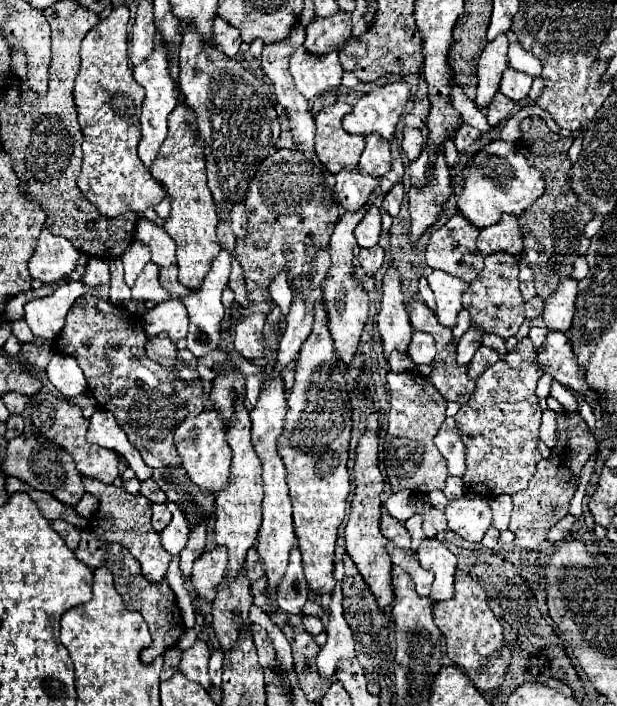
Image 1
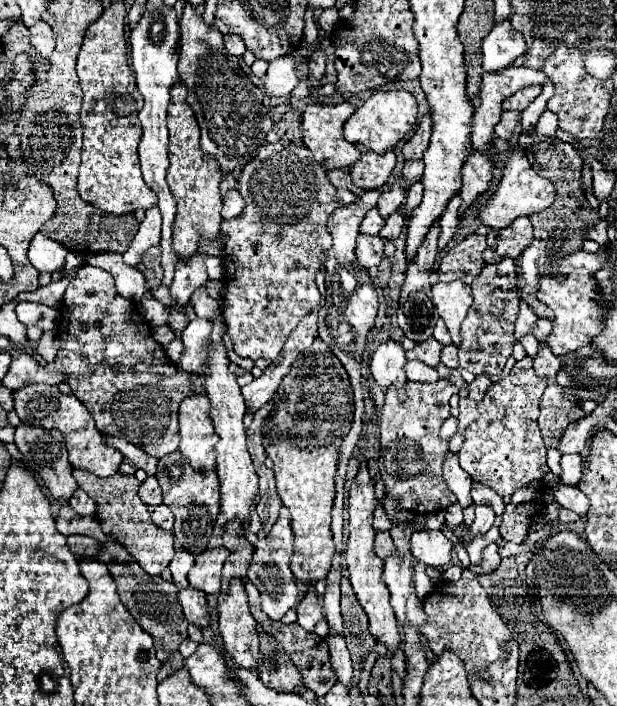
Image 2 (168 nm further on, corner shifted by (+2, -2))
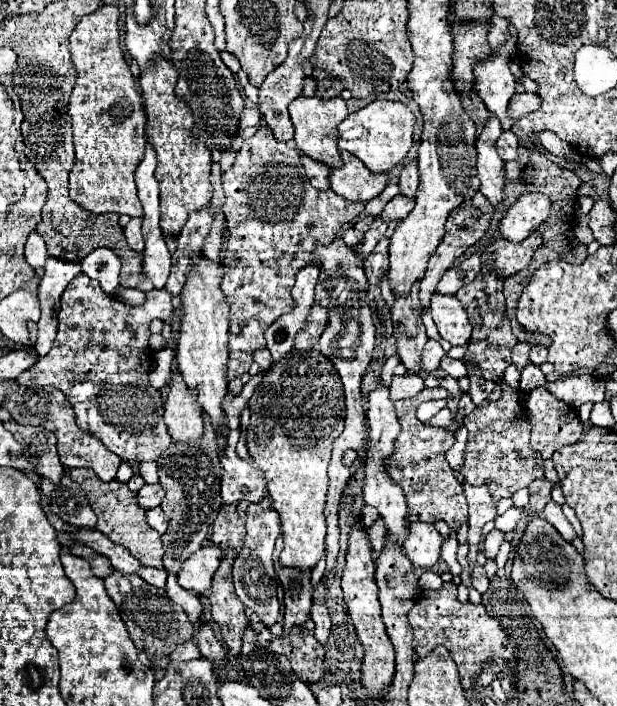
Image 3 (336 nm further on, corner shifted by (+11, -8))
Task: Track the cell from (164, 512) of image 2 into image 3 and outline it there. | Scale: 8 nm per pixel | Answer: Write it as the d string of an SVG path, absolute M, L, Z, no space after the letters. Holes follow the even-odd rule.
M159 506L147 512L147 524L149 524L153 530L157 530L159 534L163 534L163 532L167 530L167 518L163 516L163 510L161 510Z

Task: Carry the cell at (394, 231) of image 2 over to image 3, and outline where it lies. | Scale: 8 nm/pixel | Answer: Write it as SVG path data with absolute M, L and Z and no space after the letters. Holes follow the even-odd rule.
M381 238L381 242L373 248L373 252L363 260L369 284L379 284L385 270L389 270L389 252L387 252L387 248L389 248L389 240Z

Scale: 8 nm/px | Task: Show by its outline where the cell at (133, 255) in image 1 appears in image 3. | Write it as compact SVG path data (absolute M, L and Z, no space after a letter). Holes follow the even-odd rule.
M131 218L131 222L125 226L125 238L127 238L127 244L135 252L143 252L145 242L143 242L143 234L141 234L141 218Z

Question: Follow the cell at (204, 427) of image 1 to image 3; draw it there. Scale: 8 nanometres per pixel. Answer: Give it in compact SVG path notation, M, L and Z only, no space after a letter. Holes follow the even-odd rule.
M179 374L169 382L163 420L173 442L197 442L203 438L203 412Z

